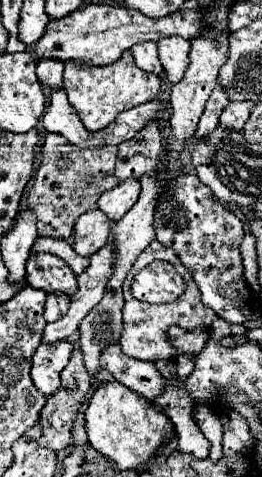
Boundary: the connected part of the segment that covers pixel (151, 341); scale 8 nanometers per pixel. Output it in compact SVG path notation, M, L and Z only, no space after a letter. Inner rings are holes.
M151 242L149 248L145 252L141 252L141 256L137 258L137 262L133 264L131 272L127 274L125 278L125 284L123 284L123 294L125 294L125 306L123 306L123 334L119 338L119 344L123 348L123 352L127 356L133 356L133 358L139 358L139 360L149 360L149 362L155 362L155 360L169 360L175 352L175 348L167 342L167 328L169 326L181 326L185 330L195 330L195 328L209 328L211 322L217 318L217 314L213 314L213 310L209 310L203 302L201 302L201 292L197 290L197 284L193 282L193 276L189 274L189 270L185 270L185 266L181 264L181 260L177 258L177 254L173 254L173 250L165 250L165 246L161 246L161 242ZM153 260L165 260L165 262L171 262L177 272L183 276L185 284L187 284L187 290L185 294L173 302L173 304L147 304L147 302L141 302L137 298L133 298L131 294L131 282L135 278L137 272L141 272L141 268L145 268L147 264L151 264Z

